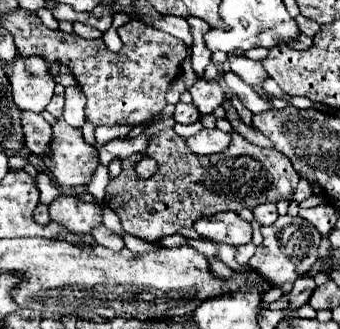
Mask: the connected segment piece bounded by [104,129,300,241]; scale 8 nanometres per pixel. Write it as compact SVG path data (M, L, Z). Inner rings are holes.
M162 129L150 137L144 153L134 153L122 161L122 173L106 187L106 205L120 217L122 229L128 235L158 241L166 235L178 233L182 227L192 227L200 217L216 215L222 211L254 209L262 203L274 203L278 199L292 199L292 193L300 181L298 173L282 153L276 149L262 149L246 141L242 135L234 135L230 149L196 157L174 129ZM140 157L152 157L160 169L150 179L138 179L134 165Z

